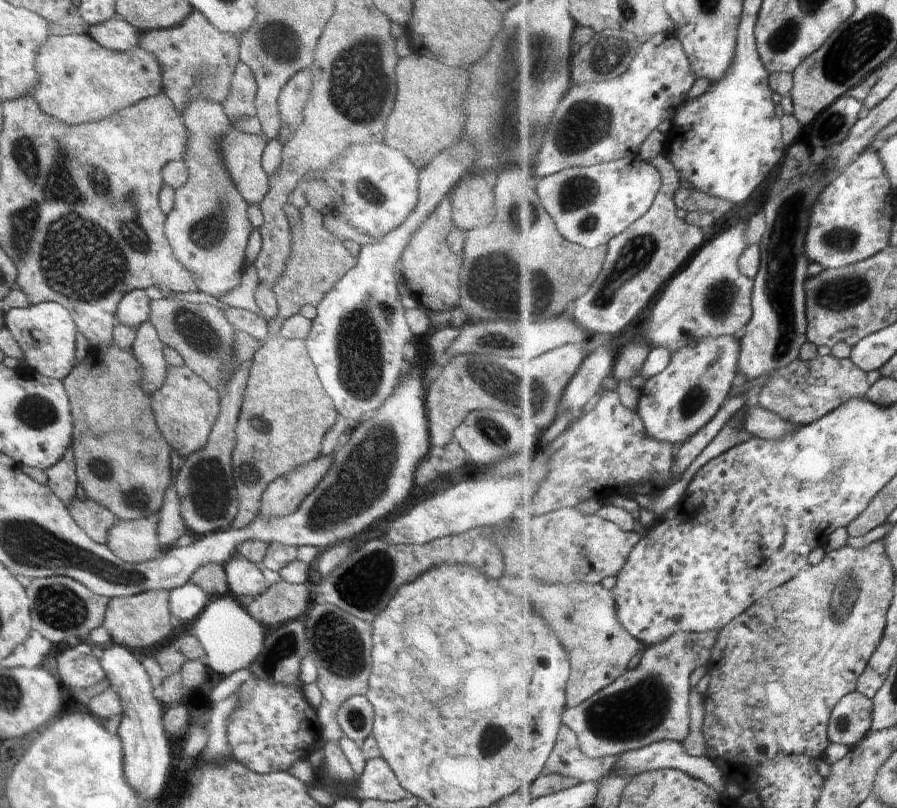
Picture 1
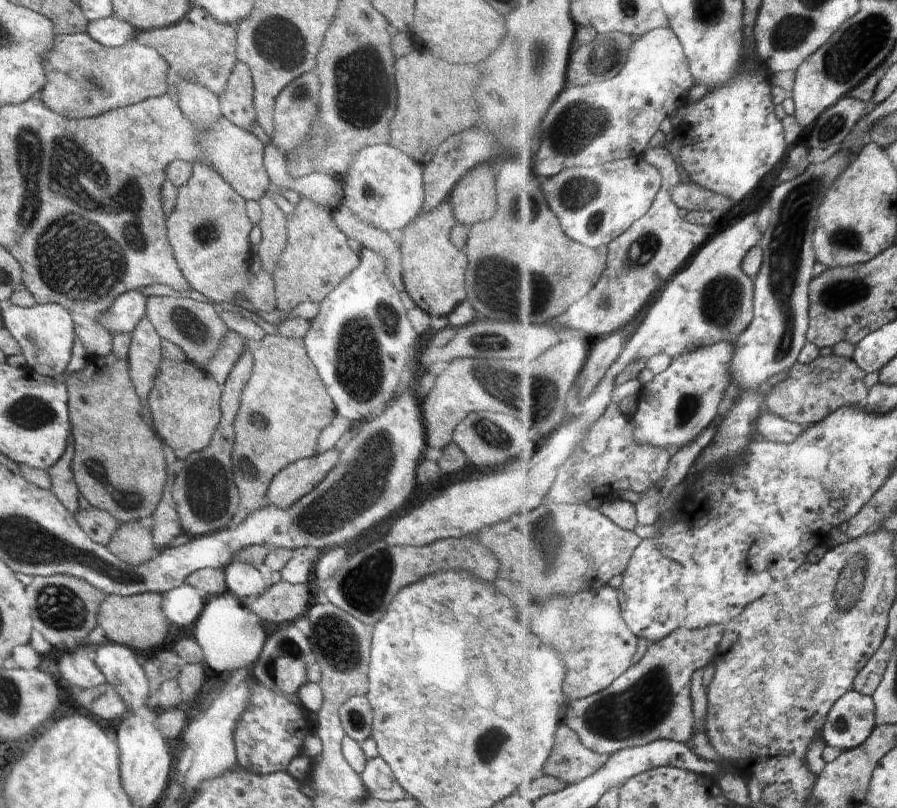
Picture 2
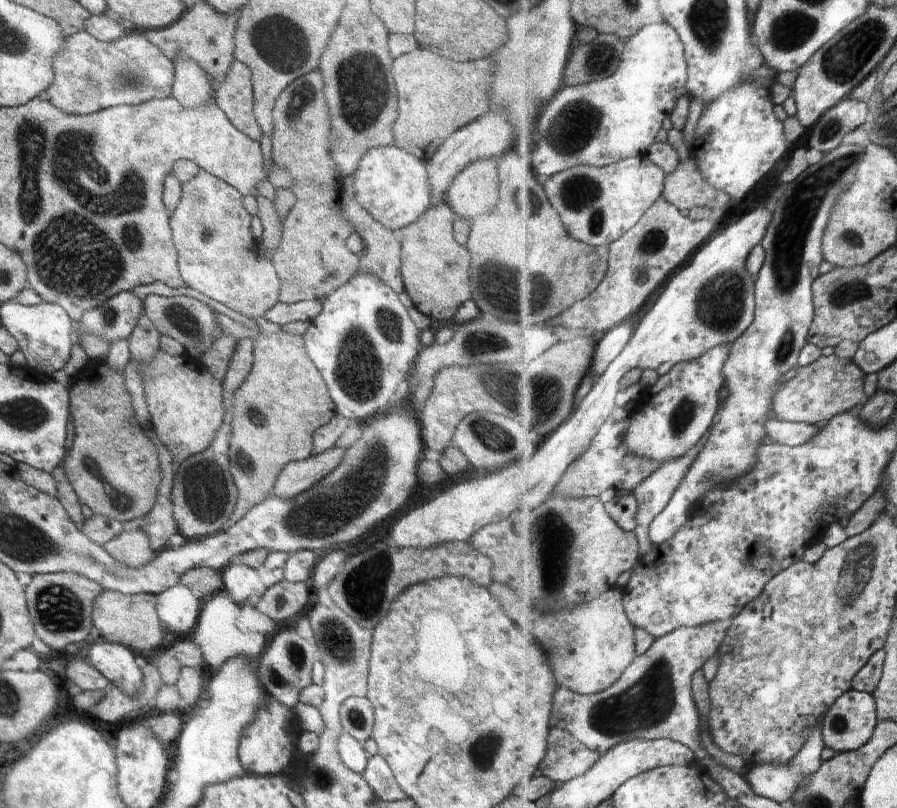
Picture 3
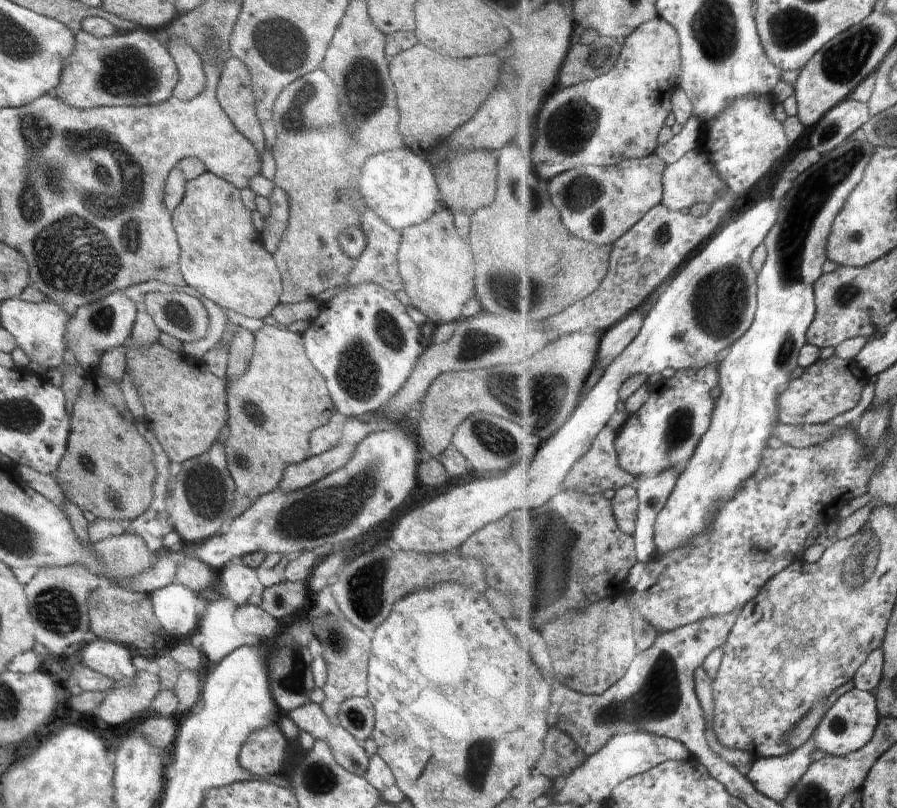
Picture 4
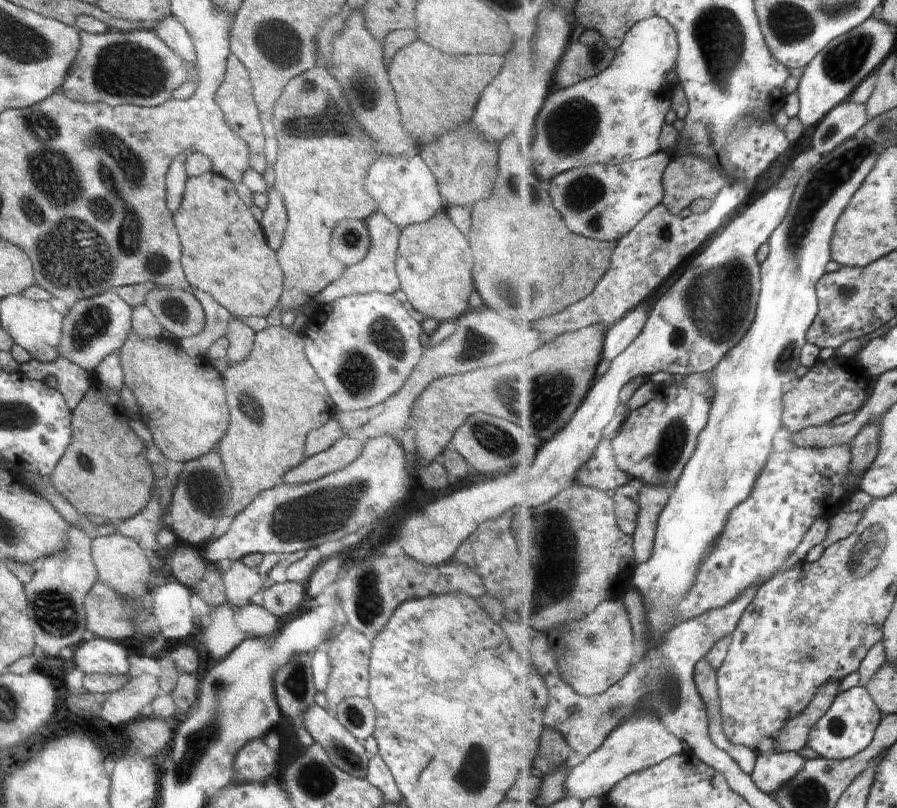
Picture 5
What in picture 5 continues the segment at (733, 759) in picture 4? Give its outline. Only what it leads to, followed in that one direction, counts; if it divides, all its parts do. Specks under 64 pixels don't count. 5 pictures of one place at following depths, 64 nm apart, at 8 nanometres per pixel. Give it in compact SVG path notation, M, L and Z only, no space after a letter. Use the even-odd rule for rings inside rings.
M704 658L697 666L696 679L702 698L705 698L706 706L709 707L711 734L714 742L718 743L722 750L726 750L732 758L742 768L752 775L754 772L761 752L752 750L749 746L734 744L726 734L725 718L722 716L721 692L718 686L718 672L714 670L713 663Z

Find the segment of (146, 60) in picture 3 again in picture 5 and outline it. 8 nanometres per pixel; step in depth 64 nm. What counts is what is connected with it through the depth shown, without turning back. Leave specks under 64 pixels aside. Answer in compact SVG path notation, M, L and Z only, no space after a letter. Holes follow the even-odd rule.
M110 29L106 34L80 33L80 48L70 64L59 92L72 102L103 102L110 106L136 105L155 107L173 98L173 92L190 78L190 68L186 62L168 46L153 30L133 30L120 32Z

